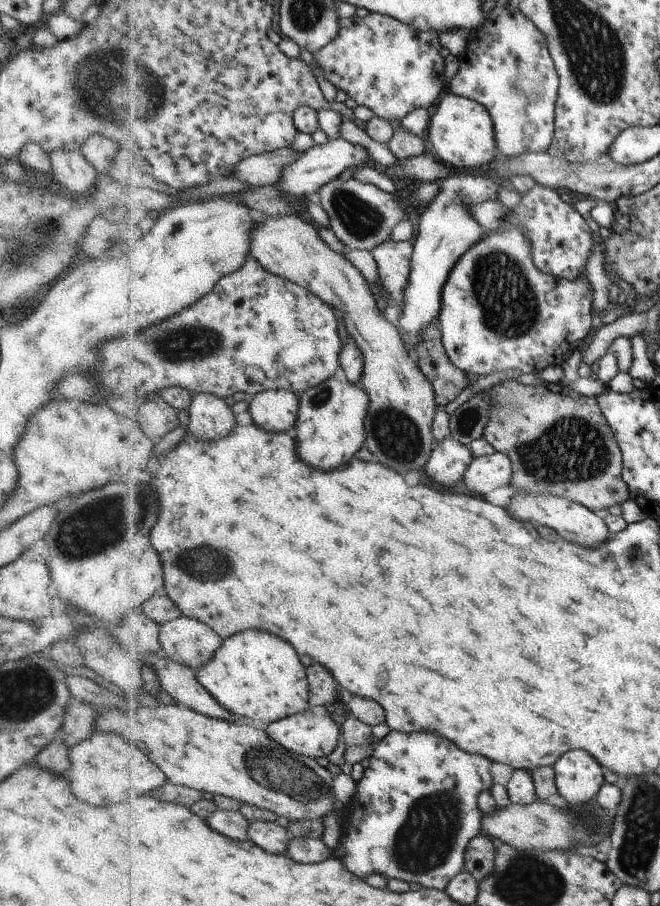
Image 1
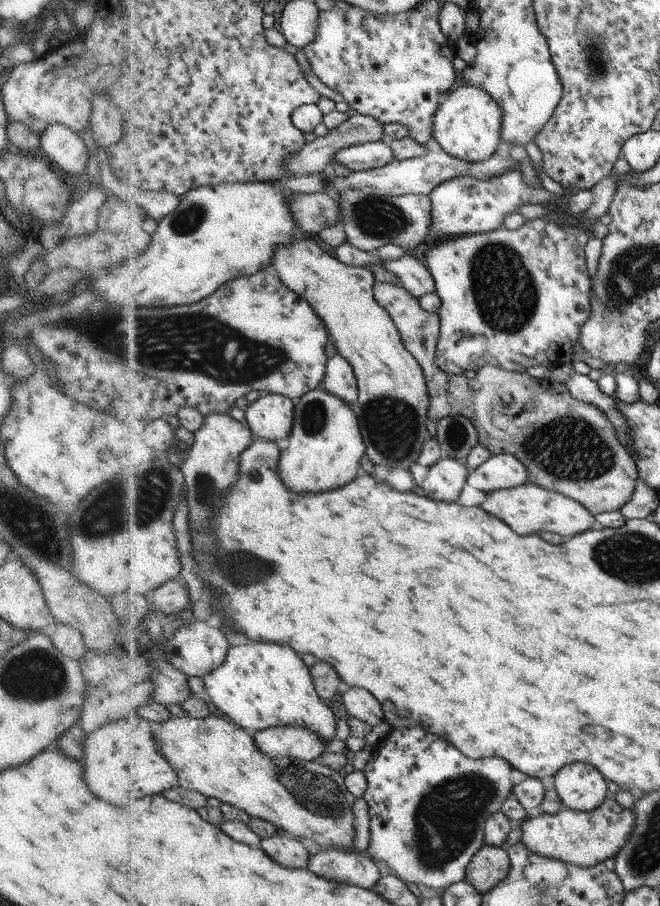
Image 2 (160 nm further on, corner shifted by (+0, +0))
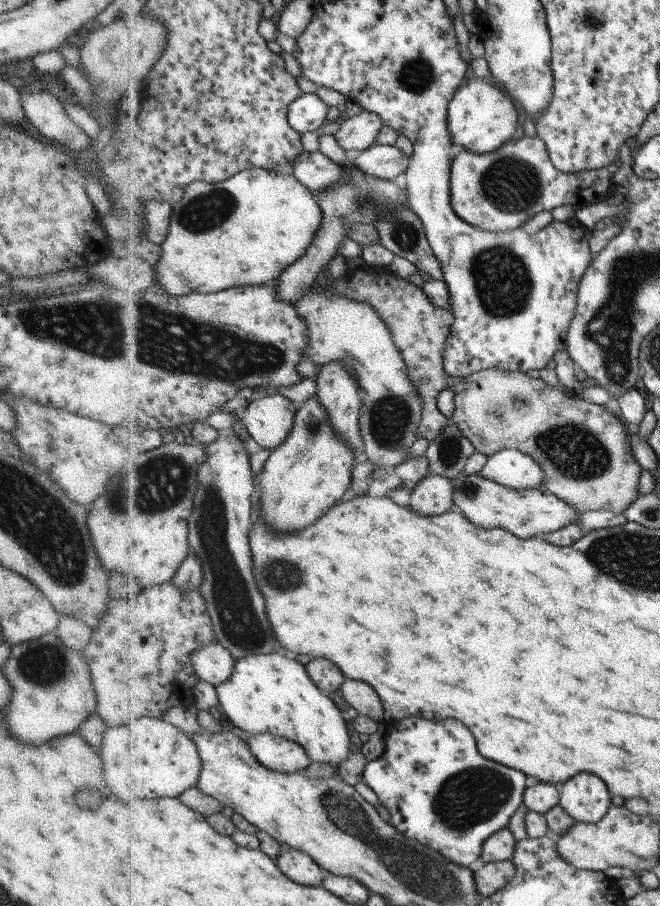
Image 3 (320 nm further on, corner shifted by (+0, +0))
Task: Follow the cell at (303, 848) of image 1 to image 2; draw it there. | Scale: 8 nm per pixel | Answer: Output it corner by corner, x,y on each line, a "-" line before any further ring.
327,849
321,851
311,858
310,869
318,876
324,876
332,882
342,882
342,884
352,884
352,886
362,886
366,890
374,890
374,885
380,878
380,870
374,864
374,860
367,852
357,850
348,851
344,849

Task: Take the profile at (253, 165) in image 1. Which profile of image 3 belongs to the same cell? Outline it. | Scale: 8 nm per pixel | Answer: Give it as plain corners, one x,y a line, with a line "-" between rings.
366,110
342,123
343,127
335,137
349,155
357,155
371,149
384,126
378,114

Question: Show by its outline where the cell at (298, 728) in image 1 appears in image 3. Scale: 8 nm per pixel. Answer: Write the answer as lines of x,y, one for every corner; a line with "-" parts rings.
272,733
251,735
247,738
253,753
268,768
283,773
297,773
306,772
312,766
313,758
306,747
296,741

